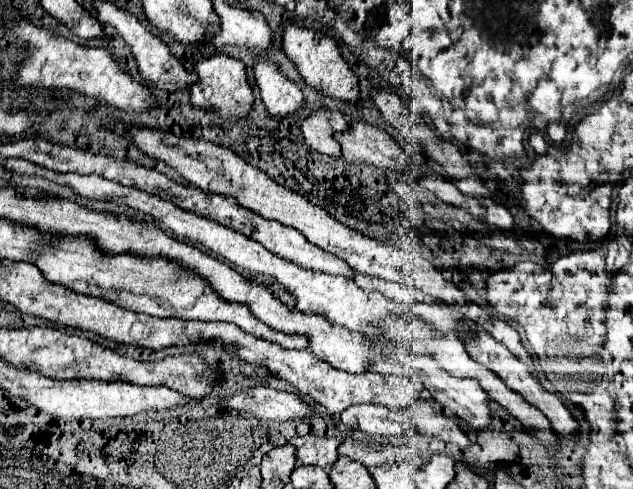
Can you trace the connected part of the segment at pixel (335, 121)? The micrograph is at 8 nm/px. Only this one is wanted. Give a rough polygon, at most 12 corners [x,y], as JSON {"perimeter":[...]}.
{"perimeter":[[319,109],[297,125],[311,149],[341,155],[333,133],[347,131],[341,111]]}

